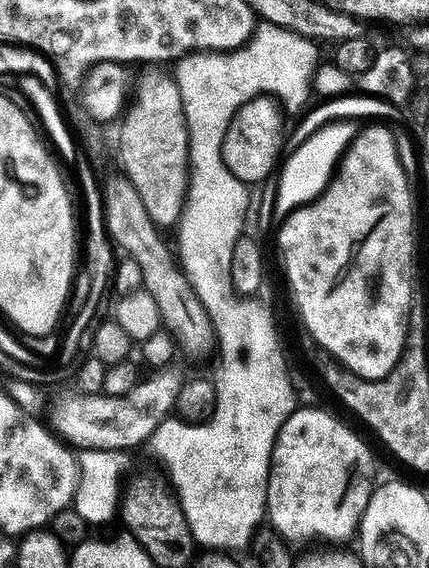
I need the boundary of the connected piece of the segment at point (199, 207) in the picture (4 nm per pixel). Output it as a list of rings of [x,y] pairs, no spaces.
[[[261,21],[256,29],[253,30],[252,37],[236,50],[193,52],[185,54],[183,58],[175,63],[176,70],[174,69],[174,77],[178,84],[178,88],[180,89],[182,108],[184,109],[186,120],[188,121],[188,193],[184,199],[184,211],[180,213],[178,229],[175,231],[175,233],[177,232],[176,238],[180,241],[178,265],[188,277],[194,292],[198,296],[198,300],[205,306],[205,310],[212,321],[212,326],[215,330],[215,339],[220,345],[218,350],[218,355],[220,354],[220,375],[215,375],[214,378],[216,383],[216,411],[212,413],[211,420],[193,424],[191,422],[185,422],[179,417],[169,416],[165,418],[163,422],[160,422],[158,428],[152,433],[150,446],[153,446],[153,448],[156,449],[157,454],[160,456],[161,460],[164,461],[165,468],[172,473],[170,485],[176,497],[180,499],[180,505],[185,508],[190,508],[190,525],[192,527],[193,538],[202,540],[202,542],[204,538],[205,544],[208,545],[205,547],[211,548],[216,552],[236,552],[232,550],[240,550],[243,546],[245,549],[245,547],[251,543],[252,539],[256,537],[256,531],[261,529],[262,523],[266,518],[266,488],[268,487],[268,469],[272,463],[274,440],[278,436],[282,424],[286,424],[286,420],[298,406],[296,394],[292,391],[292,378],[288,375],[287,364],[284,363],[284,350],[280,347],[279,336],[276,335],[276,322],[272,319],[272,314],[268,311],[267,304],[259,302],[259,297],[240,294],[236,291],[236,288],[232,283],[232,277],[230,276],[230,256],[232,255],[234,244],[245,233],[244,217],[248,214],[249,187],[245,185],[245,183],[237,180],[237,178],[230,172],[230,168],[226,168],[226,164],[222,160],[222,152],[220,149],[222,148],[222,140],[226,136],[226,128],[230,128],[230,120],[234,120],[238,108],[242,108],[242,104],[246,104],[251,98],[278,96],[281,107],[283,107],[289,115],[296,113],[296,115],[299,115],[301,111],[309,105],[308,97],[313,97],[314,94],[312,77],[318,72],[319,66],[316,65],[320,62],[320,50],[321,47],[317,45],[317,43],[313,42],[310,38],[303,38],[298,32],[287,30],[278,24],[270,24],[269,22]]]

